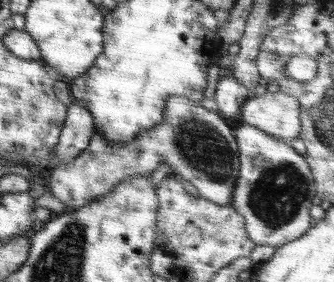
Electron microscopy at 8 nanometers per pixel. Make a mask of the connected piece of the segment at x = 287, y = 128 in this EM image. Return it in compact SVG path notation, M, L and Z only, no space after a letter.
M267 91L261 95L253 95L243 103L239 123L250 124L270 136L292 142L298 137L302 128L301 109L295 95L284 91Z

